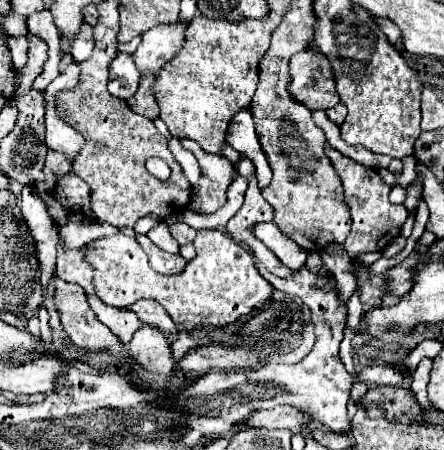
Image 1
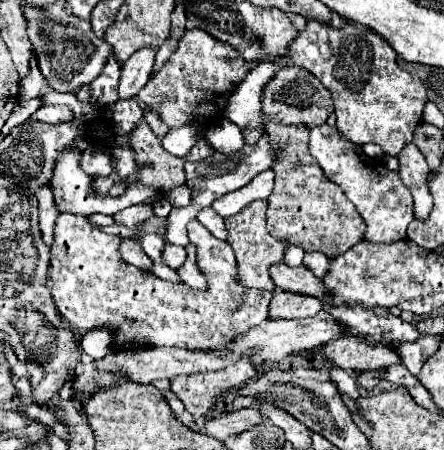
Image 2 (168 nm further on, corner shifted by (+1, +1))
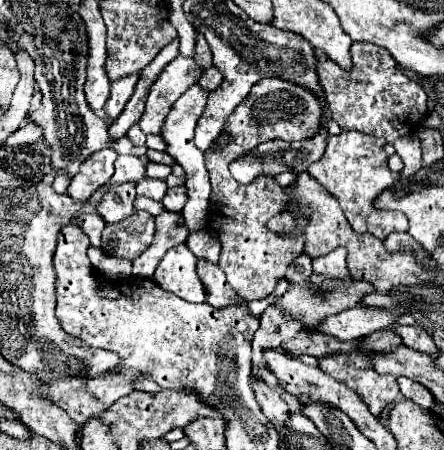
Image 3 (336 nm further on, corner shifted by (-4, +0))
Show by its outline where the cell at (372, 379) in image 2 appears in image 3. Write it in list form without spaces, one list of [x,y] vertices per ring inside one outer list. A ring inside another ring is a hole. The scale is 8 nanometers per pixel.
[[[380,329],[378,335],[370,335],[366,337],[364,345],[360,351],[352,351],[348,355],[328,355],[328,357],[322,357],[320,359],[320,369],[324,369],[326,373],[330,373],[336,381],[348,385],[352,391],[356,391],[370,407],[370,411],[374,415],[380,415],[380,411],[392,403],[396,399],[396,395],[400,393],[398,391],[398,383],[396,383],[396,377],[394,375],[378,375],[374,369],[372,369],[372,353],[378,351],[378,353],[388,353],[392,351],[394,347],[398,347],[402,341],[400,337],[394,333],[394,329]]]

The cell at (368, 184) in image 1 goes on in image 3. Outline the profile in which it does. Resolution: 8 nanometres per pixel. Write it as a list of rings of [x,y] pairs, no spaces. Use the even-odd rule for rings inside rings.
[[[342,131],[340,135],[328,137],[324,157],[308,167],[308,173],[312,173],[312,177],[316,177],[340,201],[352,229],[356,233],[368,231],[378,239],[386,239],[394,231],[408,231],[408,217],[404,217],[404,213],[372,209],[372,201],[376,201],[376,197],[380,197],[380,193],[384,193],[384,189],[388,189],[388,185],[394,181],[392,171],[386,165],[384,145],[386,141],[378,137],[358,131]]]

